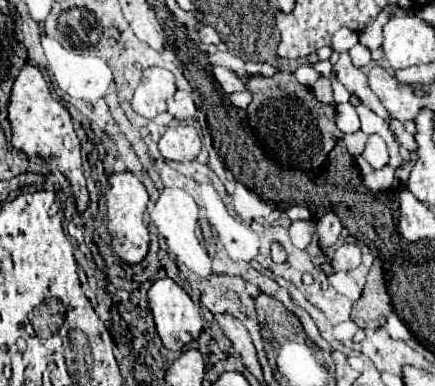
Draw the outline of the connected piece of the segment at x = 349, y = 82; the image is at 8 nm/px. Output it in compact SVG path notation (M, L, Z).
M347 51L341 53L337 65L333 67L337 73L337 81L353 95L357 95L361 99L363 105L367 105L371 111L375 111L377 115L381 115L383 119L389 121L389 113L383 109L383 105L379 103L379 99L375 97L375 93L371 93L371 89L367 89L367 77L361 69L357 69L351 63L351 57Z

